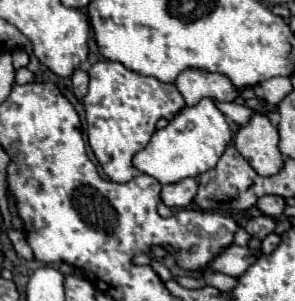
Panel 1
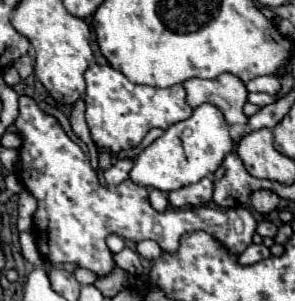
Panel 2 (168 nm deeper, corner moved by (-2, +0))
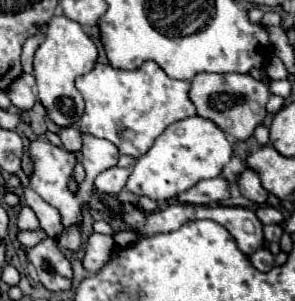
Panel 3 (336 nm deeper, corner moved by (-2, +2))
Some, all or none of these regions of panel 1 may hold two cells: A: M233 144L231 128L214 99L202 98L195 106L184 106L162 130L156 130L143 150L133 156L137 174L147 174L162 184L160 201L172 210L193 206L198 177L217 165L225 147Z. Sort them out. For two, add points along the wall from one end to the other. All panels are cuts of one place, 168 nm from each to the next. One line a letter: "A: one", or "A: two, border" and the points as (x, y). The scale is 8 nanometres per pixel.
A: two, border (197, 177), (185, 177), (173, 183), (165, 184), (162, 187)

